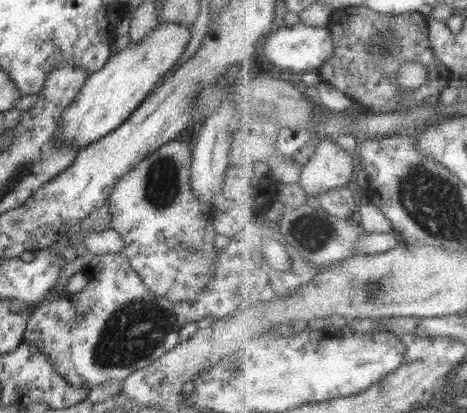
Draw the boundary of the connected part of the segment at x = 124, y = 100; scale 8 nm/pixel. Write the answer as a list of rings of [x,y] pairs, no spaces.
[[[160,22],[140,41],[130,42],[120,52],[112,53],[101,69],[88,75],[78,96],[62,112],[56,130],[58,139],[74,143],[80,150],[118,128],[142,104],[156,82],[182,58],[190,38],[190,27],[186,24]]]

